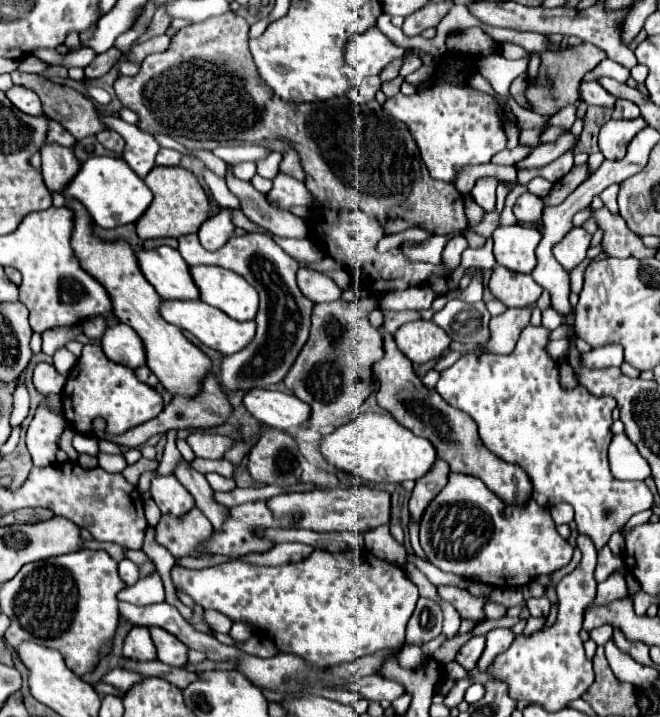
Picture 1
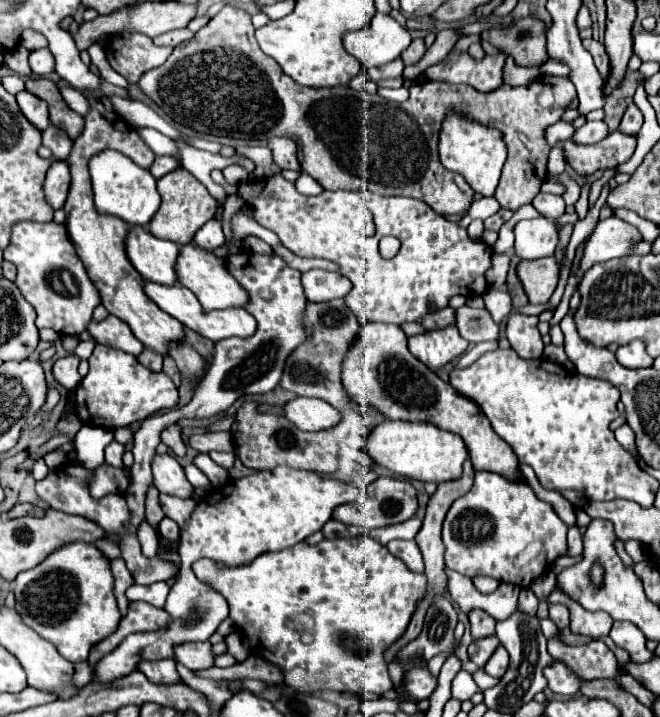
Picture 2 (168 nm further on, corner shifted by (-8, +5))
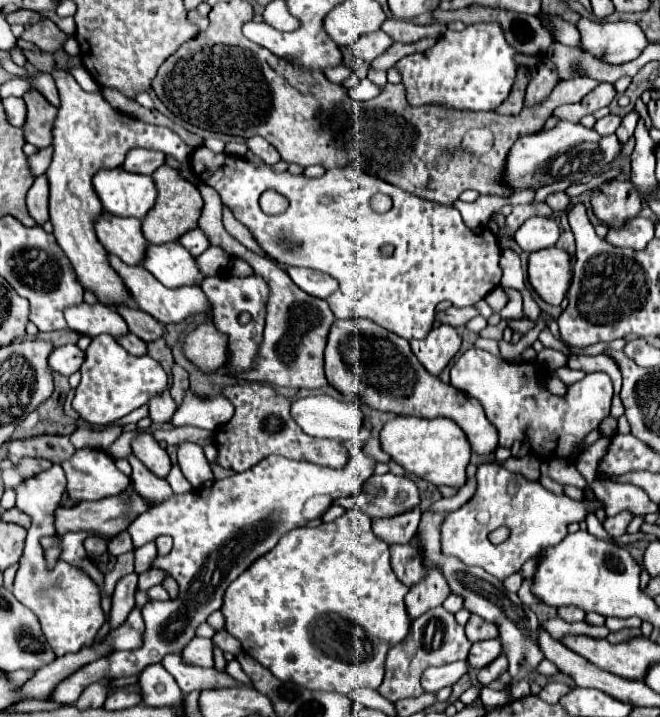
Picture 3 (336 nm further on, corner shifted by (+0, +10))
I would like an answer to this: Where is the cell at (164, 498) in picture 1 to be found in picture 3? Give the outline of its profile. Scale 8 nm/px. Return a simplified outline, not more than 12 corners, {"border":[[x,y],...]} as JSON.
{"border":[[153,434],[131,442],[133,454],[159,478],[171,470],[167,452]]}

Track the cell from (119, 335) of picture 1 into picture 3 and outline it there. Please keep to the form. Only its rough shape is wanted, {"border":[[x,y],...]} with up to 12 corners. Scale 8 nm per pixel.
{"border":[[107,304],[65,308],[67,326],[83,336],[127,334]]}

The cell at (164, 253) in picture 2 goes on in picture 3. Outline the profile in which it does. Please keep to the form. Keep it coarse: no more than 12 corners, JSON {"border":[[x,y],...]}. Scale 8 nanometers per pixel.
{"border":[[103,210],[95,232],[109,254],[141,266],[141,220]]}

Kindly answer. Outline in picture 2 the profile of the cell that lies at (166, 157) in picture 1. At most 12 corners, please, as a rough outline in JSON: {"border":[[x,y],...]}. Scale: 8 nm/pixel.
{"border":[[171,155],[155,157],[149,167],[155,179],[175,171],[179,161]]}

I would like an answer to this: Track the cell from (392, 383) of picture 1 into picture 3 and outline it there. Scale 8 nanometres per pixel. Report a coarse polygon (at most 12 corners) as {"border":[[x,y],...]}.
{"border":[[371,320],[333,322],[325,376],[373,410],[451,418],[497,448],[481,404]]}

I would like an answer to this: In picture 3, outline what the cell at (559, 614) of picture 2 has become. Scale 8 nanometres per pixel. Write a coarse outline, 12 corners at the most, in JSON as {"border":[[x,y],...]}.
{"border":[[577,606],[559,608],[559,616],[567,622],[585,620],[585,612]]}

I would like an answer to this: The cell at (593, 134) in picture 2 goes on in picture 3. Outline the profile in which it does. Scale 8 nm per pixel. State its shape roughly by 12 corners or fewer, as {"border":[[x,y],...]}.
{"border":[[609,114],[597,120],[595,130],[601,136],[613,134],[621,124],[621,116]]}

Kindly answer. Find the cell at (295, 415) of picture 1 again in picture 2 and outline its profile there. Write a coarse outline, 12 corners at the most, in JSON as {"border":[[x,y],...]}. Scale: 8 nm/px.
{"border":[[295,397],[283,415],[303,431],[321,431],[341,415],[327,401]]}

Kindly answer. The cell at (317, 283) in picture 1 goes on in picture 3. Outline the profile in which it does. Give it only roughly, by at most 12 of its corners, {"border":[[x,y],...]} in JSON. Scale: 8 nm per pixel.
{"border":[[287,268],[303,292],[325,300],[339,288],[335,278],[309,268]]}

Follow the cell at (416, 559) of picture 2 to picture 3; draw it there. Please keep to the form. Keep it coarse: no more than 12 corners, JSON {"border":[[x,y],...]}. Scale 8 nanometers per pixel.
{"border":[[411,544],[391,546],[391,566],[409,588],[427,574]]}

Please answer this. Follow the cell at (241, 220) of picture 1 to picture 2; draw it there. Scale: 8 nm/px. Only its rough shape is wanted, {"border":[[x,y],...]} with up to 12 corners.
{"border":[[187,169],[157,181],[163,197],[149,231],[177,245],[217,215],[219,203]]}

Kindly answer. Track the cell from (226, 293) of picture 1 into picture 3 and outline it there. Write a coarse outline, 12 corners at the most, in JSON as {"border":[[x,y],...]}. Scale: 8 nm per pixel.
{"border":[[179,242],[149,244],[141,266],[167,288],[201,282]]}

